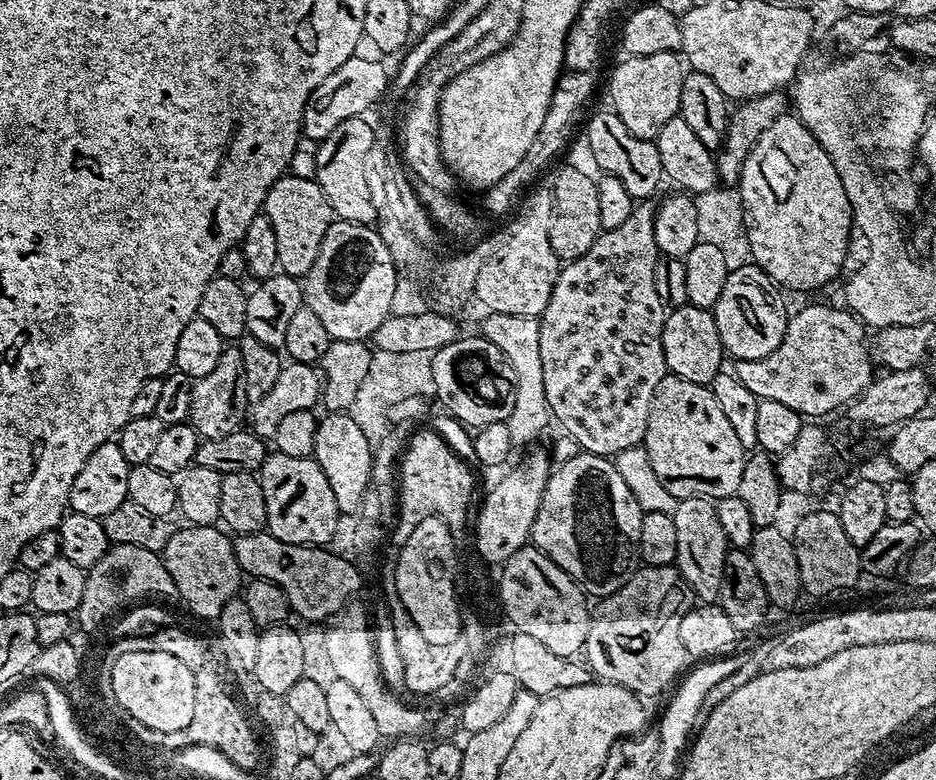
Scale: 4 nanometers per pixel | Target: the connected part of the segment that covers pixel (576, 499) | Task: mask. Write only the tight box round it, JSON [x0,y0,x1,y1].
[534,450,646,597]

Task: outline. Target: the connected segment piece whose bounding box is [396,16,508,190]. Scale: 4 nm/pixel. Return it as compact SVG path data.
M492 16L476 17L454 40L450 40L443 46L421 71L410 92L407 103L409 106L402 116L398 128L398 138L396 134L396 144L400 146L399 157L415 181L420 180L432 190L437 186L438 190L450 185L448 173L443 169L443 165L440 165L439 153L436 152L438 143L435 117L436 95L439 93L440 84L447 80L452 72L458 72L460 68L464 68L464 64L468 64L468 60L472 60L472 56L480 56L480 52L492 52L492 48L496 48L496 44L500 44L500 40L504 40L504 36L508 36L508 34L502 34L500 24L492 24Z

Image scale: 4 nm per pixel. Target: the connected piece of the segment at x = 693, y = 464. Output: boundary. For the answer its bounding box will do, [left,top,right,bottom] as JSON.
[642,370,746,498]

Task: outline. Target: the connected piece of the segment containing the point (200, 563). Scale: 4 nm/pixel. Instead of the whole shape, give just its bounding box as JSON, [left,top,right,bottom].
[158,522,238,618]

